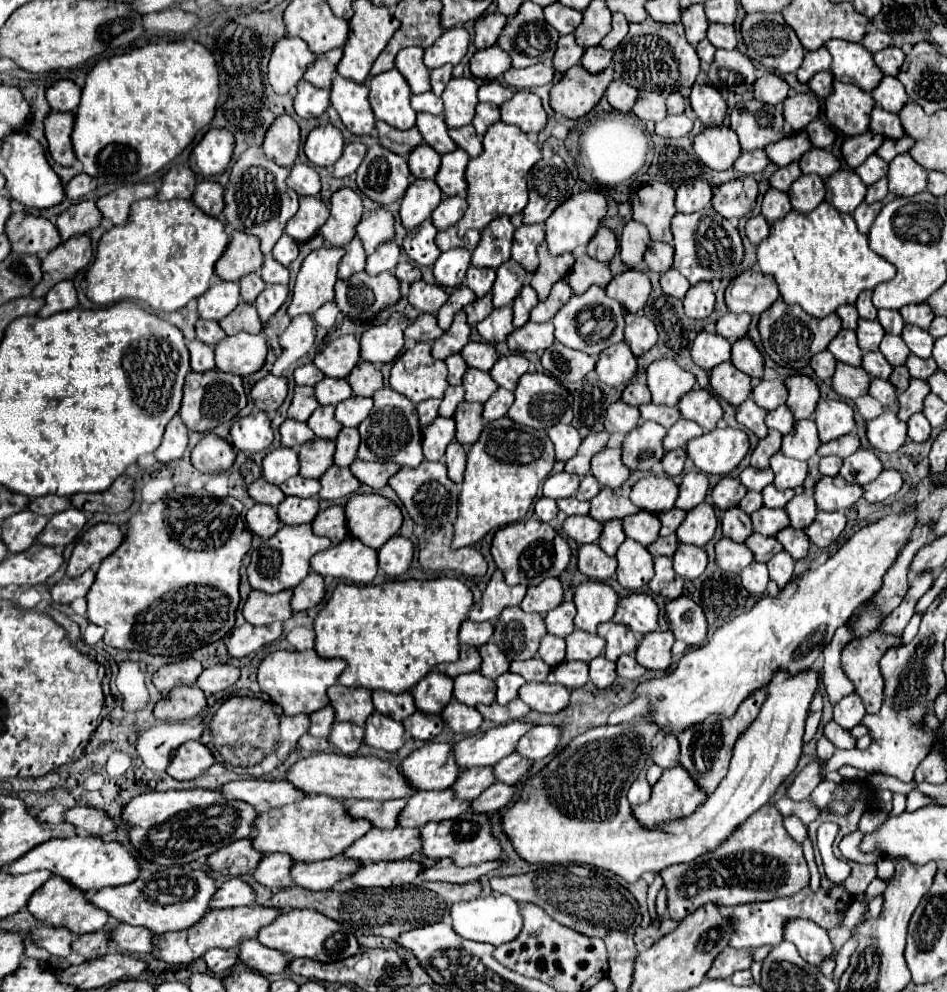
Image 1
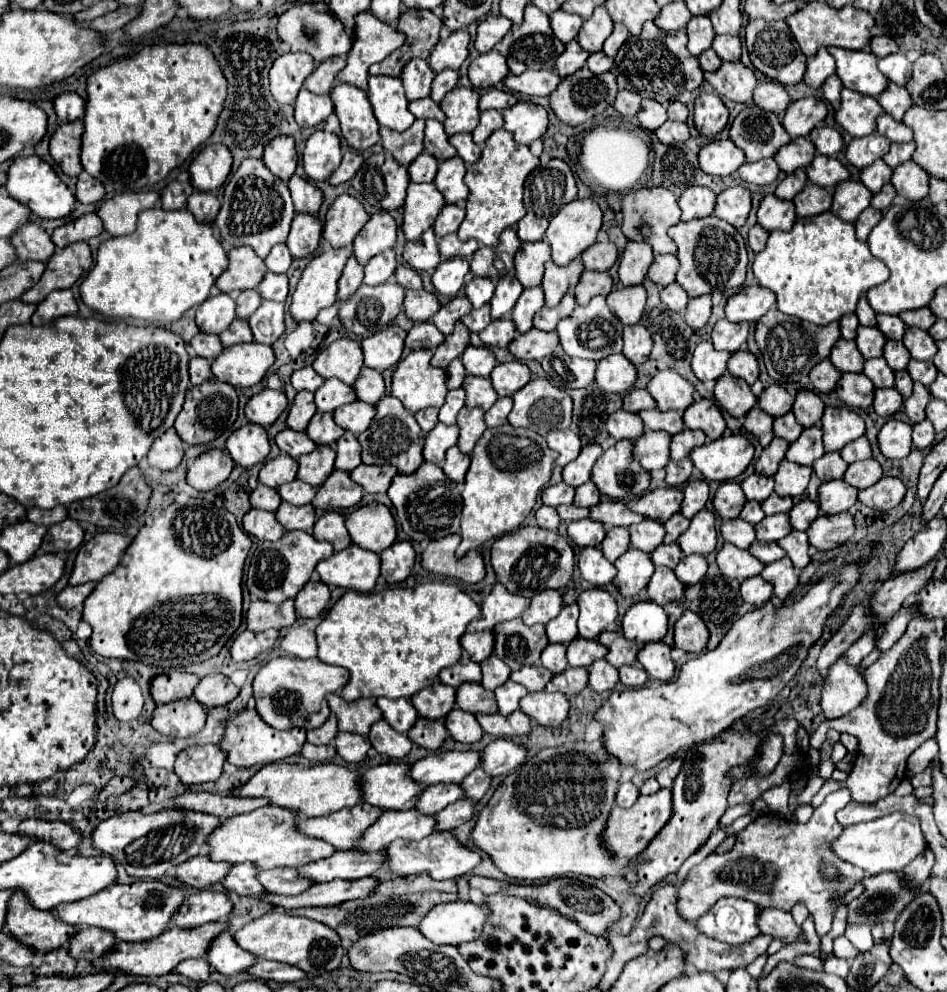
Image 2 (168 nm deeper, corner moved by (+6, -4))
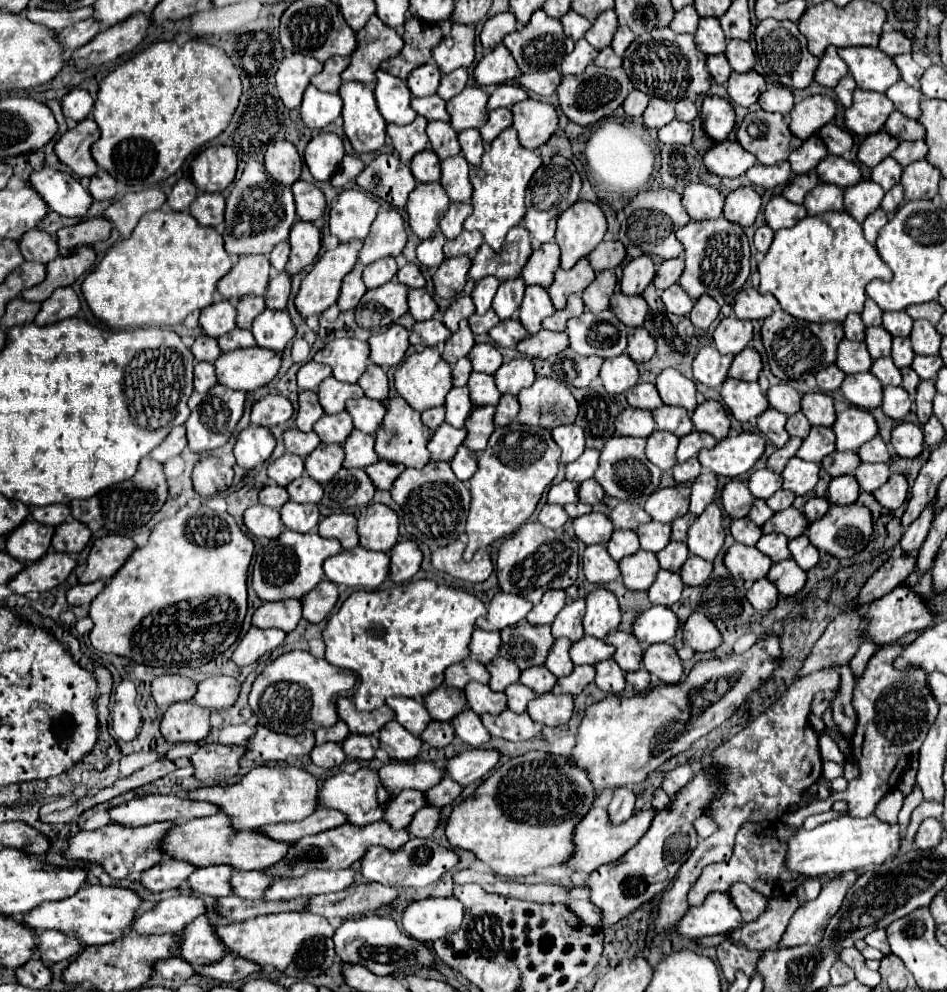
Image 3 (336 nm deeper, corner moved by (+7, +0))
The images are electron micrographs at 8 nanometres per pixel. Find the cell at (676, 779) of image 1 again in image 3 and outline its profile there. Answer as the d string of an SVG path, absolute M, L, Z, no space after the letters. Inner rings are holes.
M592 807L582 821L576 825L574 835L572 835L572 845L574 845L574 853L572 857L564 863L568 869L574 869L578 873L592 873L596 871L600 865L606 863L614 863L618 861L630 847L634 847L634 843L638 843L638 839L648 831L650 827L650 819L654 819L654 809L644 809L640 813L636 813L634 817L630 817L626 823L614 827L610 825L610 821L606 819L606 809L602 807Z

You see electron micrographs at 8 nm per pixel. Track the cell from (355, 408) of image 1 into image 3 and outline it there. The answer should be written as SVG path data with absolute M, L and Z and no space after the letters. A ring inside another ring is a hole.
M362 397L346 401L346 411L354 419L354 427L362 433L376 433L386 415L386 405L382 401Z

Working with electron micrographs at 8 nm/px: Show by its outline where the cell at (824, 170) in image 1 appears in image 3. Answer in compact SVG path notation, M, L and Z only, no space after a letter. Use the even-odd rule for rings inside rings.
M828 155L822 159L822 163L816 167L816 173L820 179L832 179L824 183L834 183L838 187L852 187L862 181L862 171L856 163L844 159L844 157L832 157Z

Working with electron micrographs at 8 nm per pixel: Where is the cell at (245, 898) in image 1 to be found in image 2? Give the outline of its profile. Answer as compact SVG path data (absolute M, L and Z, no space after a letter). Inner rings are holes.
M203 889L185 899L181 911L175 915L173 921L177 927L197 927L209 921L225 919L231 911L233 903L227 897L227 893L215 889Z

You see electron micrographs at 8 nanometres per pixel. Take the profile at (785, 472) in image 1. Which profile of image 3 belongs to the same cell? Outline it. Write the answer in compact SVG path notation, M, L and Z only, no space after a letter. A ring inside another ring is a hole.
M794 457L786 465L782 477L784 477L784 489L794 491L796 495L806 495L816 487L820 479L820 465Z

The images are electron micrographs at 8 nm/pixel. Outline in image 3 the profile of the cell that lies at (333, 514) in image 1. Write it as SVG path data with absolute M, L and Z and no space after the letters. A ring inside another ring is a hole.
M334 513L320 521L318 533L322 537L332 537L342 543L344 549L352 549L358 545L358 533L356 533L356 517L348 513Z

